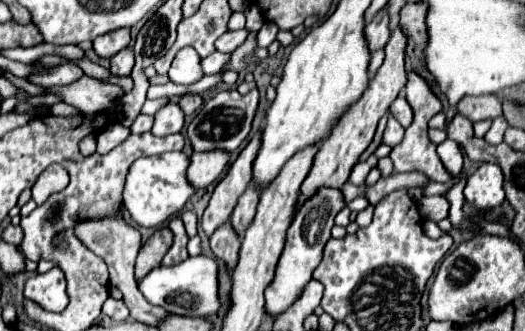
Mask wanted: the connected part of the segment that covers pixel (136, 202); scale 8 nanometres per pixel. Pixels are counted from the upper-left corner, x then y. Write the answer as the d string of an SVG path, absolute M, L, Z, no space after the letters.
M170 151L154 157L142 157L134 161L126 177L124 187L124 207L140 227L158 227L172 215L180 213L186 201L196 193L196 189L186 181L188 157L182 151Z

